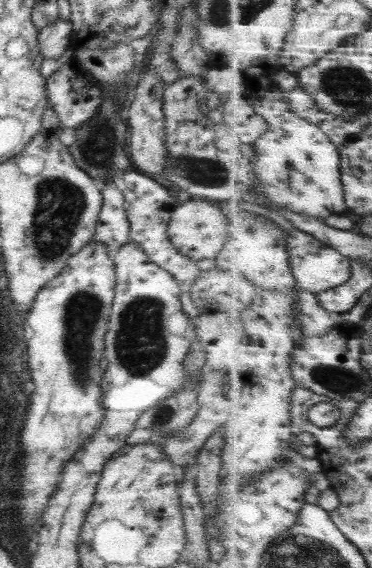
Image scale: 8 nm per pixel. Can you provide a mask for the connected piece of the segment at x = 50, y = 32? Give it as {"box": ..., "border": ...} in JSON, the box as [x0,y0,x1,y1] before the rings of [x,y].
{"box":[38,16,72,59],"border":[[[60,16],[54,24],[38,30],[40,52],[45,58],[57,59],[71,43],[72,23]]]}

